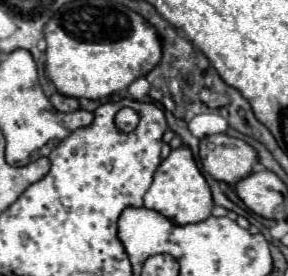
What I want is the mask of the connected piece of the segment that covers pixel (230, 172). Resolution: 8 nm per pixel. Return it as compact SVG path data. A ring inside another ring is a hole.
M211 135L209 141L215 143L215 149L209 151L203 159L203 169L215 181L235 185L255 171L255 165L259 163L257 151L243 139L229 135Z

